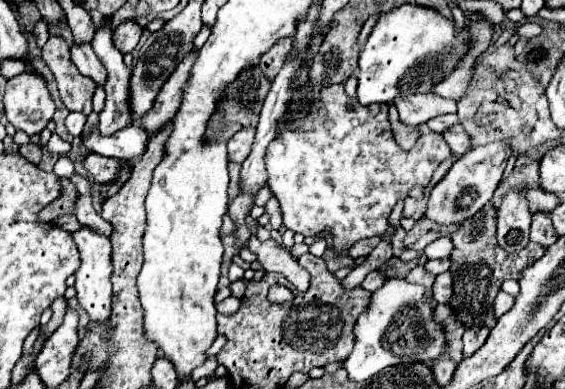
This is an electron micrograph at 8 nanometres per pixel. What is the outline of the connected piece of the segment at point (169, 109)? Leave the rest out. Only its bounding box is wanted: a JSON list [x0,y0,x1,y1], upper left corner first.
[142,50,198,136]

